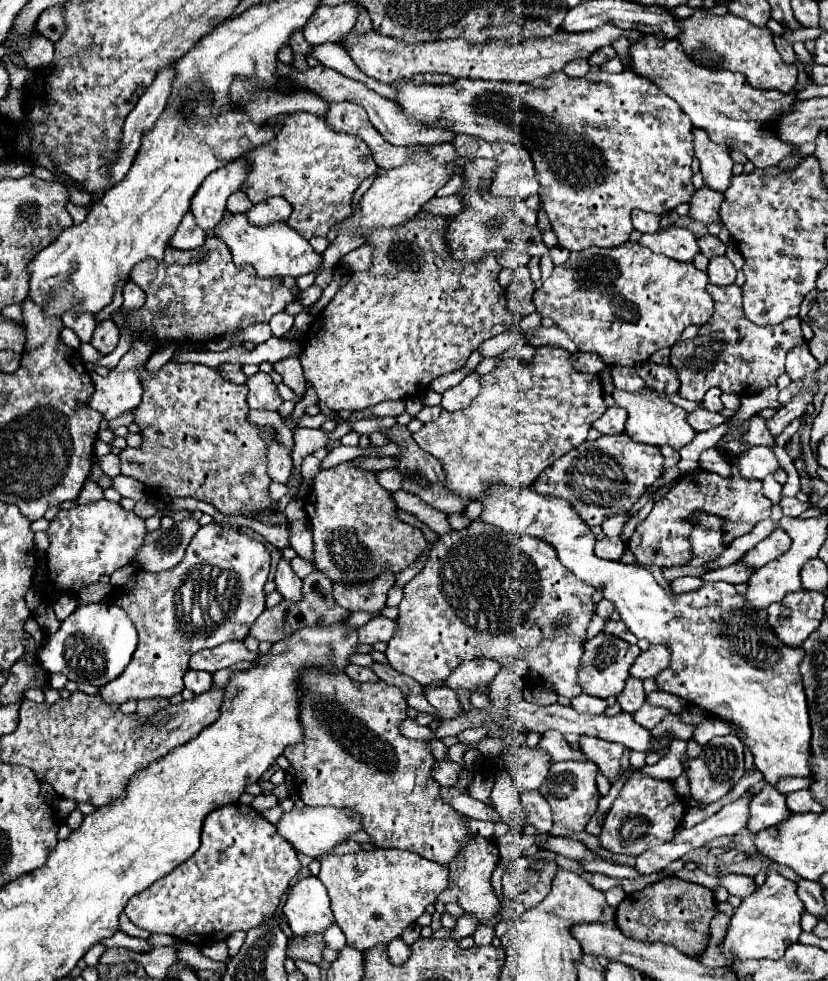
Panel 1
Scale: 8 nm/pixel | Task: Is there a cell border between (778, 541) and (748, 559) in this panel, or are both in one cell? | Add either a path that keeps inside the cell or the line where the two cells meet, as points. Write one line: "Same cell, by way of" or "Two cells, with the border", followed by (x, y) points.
Same cell, by way of (764, 555)

